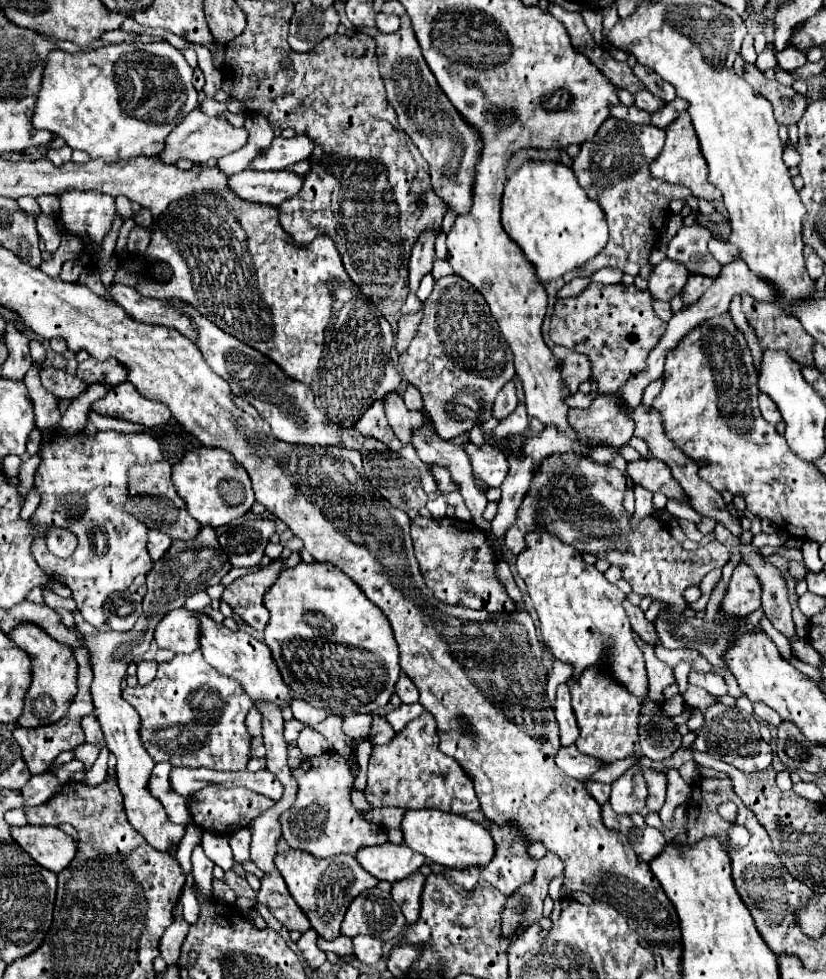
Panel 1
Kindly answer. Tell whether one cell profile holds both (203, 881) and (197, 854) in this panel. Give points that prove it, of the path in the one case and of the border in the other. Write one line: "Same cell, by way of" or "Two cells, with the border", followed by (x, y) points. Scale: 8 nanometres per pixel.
Same cell, by way of (202, 877)

